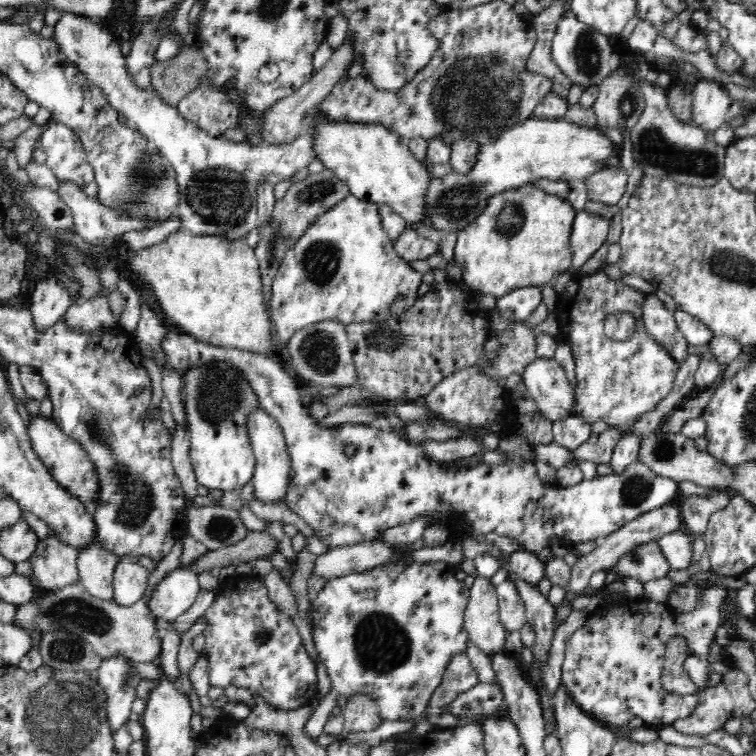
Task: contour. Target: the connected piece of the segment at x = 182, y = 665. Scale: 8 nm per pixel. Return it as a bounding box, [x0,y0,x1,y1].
[178,617,205,694]

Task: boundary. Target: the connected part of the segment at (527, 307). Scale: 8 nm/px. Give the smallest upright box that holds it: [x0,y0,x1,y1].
[496,286,542,321]

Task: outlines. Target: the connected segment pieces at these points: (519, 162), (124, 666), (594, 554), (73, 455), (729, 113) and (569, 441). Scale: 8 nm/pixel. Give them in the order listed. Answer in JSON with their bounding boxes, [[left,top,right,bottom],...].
[[424,118,618,233],[96,656,142,735],[566,502,684,594],[28,416,97,508],[693,79,752,134],[553,414,592,450]]

